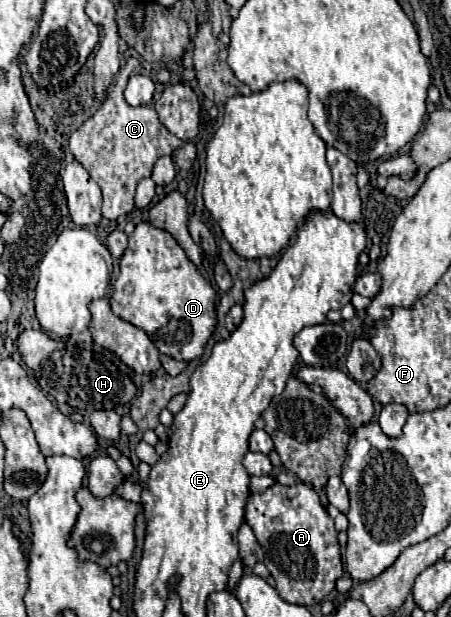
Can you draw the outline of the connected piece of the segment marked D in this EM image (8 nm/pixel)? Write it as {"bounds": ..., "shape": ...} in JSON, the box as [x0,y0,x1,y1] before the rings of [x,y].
{"bounds":[110,223,216,361],"shape":[[[138,223],[134,233],[128,237],[128,247],[120,259],[120,275],[114,281],[114,293],[110,297],[110,305],[114,315],[142,329],[156,349],[164,355],[170,355],[180,361],[194,361],[204,353],[204,347],[214,333],[216,327],[216,291],[202,277],[198,267],[186,257],[184,249],[176,243],[168,231],[162,231],[150,223]]]}

